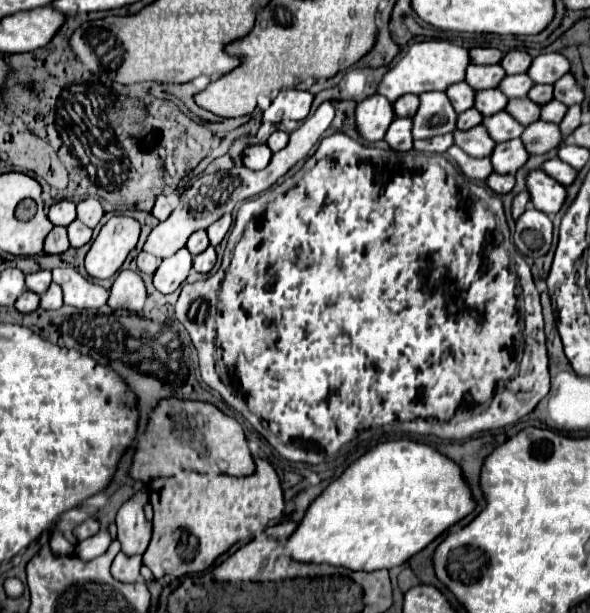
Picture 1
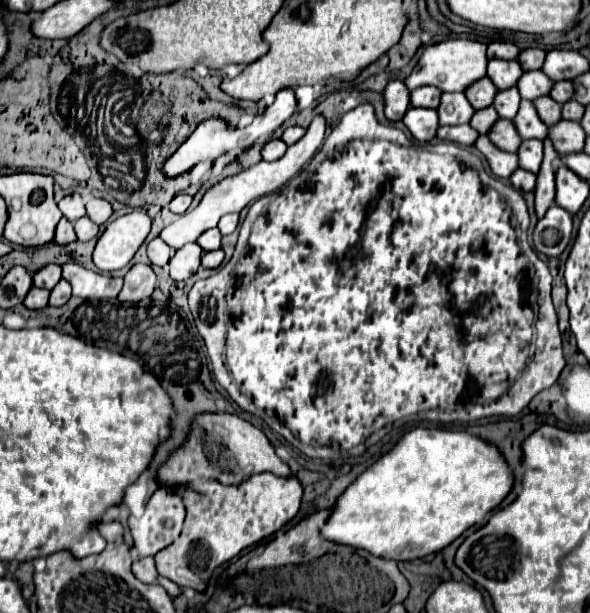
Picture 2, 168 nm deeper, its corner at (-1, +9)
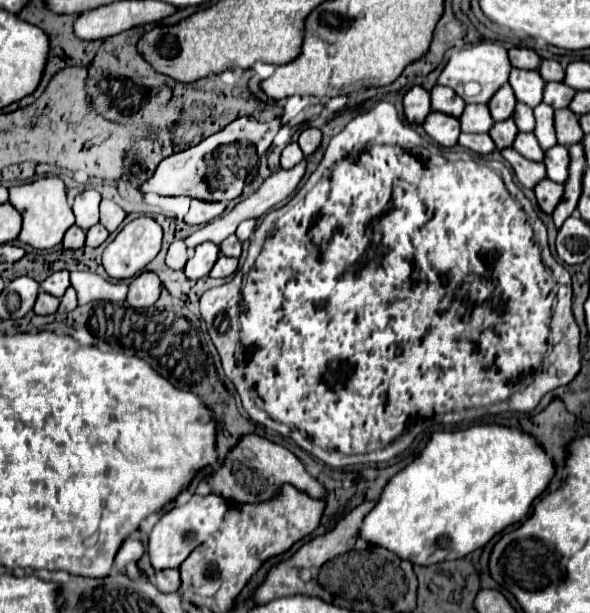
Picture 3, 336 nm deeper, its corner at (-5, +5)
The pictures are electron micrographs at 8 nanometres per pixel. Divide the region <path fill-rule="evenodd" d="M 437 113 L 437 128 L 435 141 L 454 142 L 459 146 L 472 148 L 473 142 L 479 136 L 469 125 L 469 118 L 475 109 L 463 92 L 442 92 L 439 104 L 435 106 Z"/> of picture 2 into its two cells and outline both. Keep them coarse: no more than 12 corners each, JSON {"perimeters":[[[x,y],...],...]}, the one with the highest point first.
{"perimeters":[[[442,92],[439,126],[469,124],[475,112],[463,92]],[[469,124],[439,126],[435,141],[472,148],[478,132]]]}

